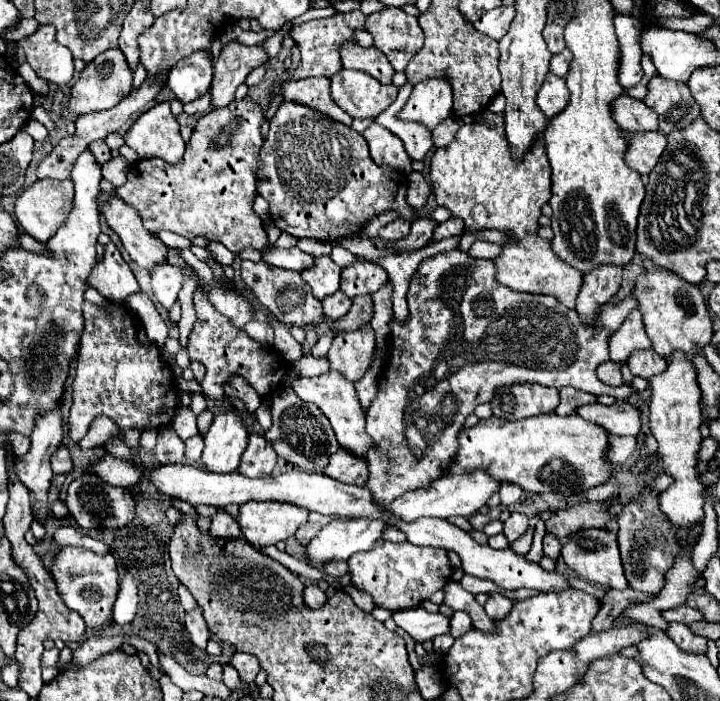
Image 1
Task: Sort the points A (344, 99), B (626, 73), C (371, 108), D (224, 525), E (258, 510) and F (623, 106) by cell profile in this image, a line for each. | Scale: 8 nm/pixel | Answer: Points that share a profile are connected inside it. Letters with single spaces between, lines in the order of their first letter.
A C
B
D
E
F

